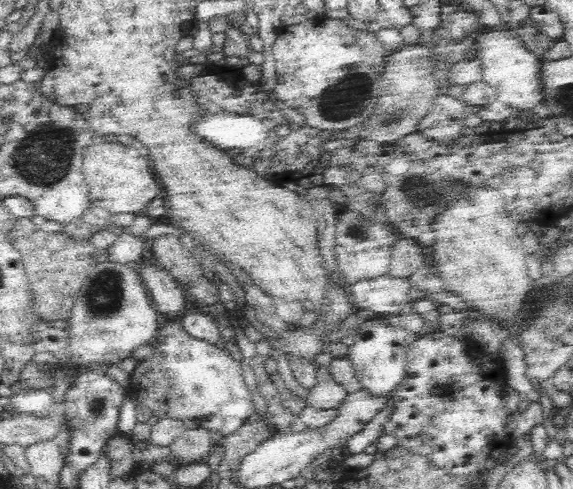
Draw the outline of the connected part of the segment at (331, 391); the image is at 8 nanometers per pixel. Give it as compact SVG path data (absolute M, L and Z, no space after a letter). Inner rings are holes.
M328 366L317 369L315 381L316 385L308 390L305 401L310 408L316 408L316 410L336 409L348 396L344 386L334 381Z

